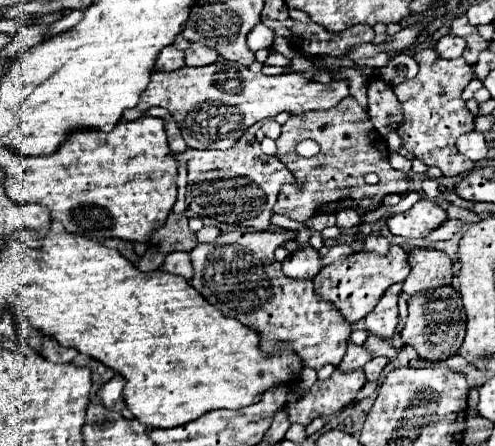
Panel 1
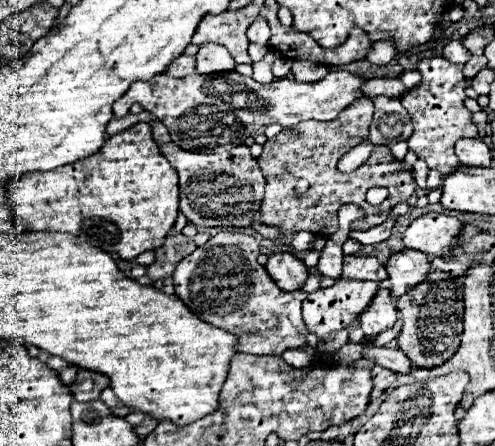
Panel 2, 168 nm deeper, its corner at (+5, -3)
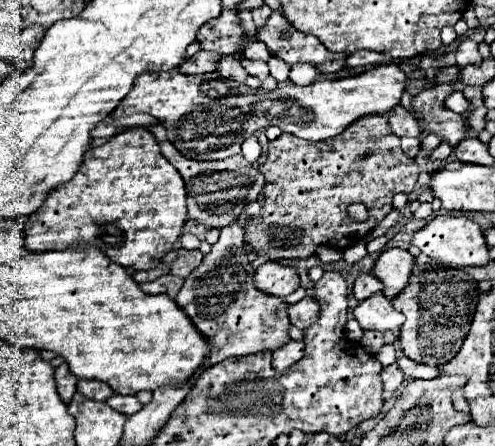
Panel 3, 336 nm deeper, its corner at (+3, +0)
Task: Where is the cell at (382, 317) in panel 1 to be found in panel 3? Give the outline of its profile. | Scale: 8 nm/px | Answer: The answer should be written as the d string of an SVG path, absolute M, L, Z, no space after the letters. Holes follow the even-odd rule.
M374 293L368 299L360 301L358 307L354 309L354 317L358 319L364 331L368 329L396 331L404 323L404 315L392 307L392 301L386 299L384 293Z

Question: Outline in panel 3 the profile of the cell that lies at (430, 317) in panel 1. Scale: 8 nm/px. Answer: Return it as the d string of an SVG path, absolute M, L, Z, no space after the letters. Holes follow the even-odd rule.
M414 267L410 285L392 299L392 305L406 315L400 327L400 343L406 357L412 361L440 367L458 353L470 329L470 321L478 301L478 283L466 275L460 279L460 269L428 269Z

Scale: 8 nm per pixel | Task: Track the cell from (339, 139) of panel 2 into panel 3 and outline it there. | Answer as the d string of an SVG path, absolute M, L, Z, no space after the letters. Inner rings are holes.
M360 117L358 121L354 121L354 125L350 125L350 129L344 129L338 137L316 143L282 132L278 139L270 141L270 149L266 155L268 157L264 165L260 165L260 173L266 177L266 185L262 191L266 203L262 207L262 213L248 223L244 237L256 253L266 255L272 261L310 257L318 245L328 245L336 249L346 249L354 245L356 241L364 239L390 213L392 197L396 193L412 193L416 189L420 173L416 161L402 153L400 139L392 135L386 117ZM350 203L364 203L370 209L368 221L352 221L346 215L346 207Z

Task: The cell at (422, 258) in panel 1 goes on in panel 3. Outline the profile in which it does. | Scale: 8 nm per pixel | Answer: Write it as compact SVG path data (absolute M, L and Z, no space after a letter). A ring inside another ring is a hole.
M386 249L372 273L384 283L384 289L382 293L388 297L388 299L394 299L398 293L402 293L402 289L406 289L408 281L410 281L410 275L412 275L412 269L414 269L414 255L406 249Z

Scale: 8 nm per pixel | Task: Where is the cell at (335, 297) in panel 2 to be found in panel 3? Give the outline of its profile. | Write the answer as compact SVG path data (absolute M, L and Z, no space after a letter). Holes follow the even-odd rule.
M304 297L302 301L290 305L288 315L290 315L292 325L296 325L300 329L306 329L306 327L310 327L312 323L318 321L320 305L318 305L318 301L314 297Z

